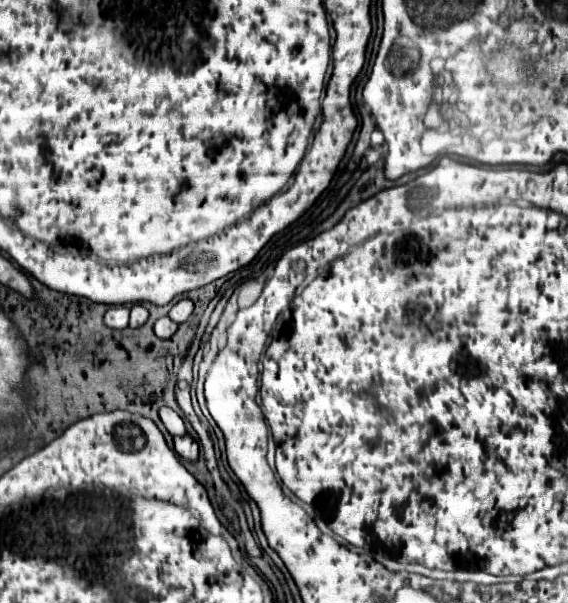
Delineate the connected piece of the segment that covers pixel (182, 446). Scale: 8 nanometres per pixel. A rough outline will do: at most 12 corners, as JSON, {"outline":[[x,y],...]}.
{"outline":[[188,433],[174,435],[174,451],[198,459],[198,443]]}

